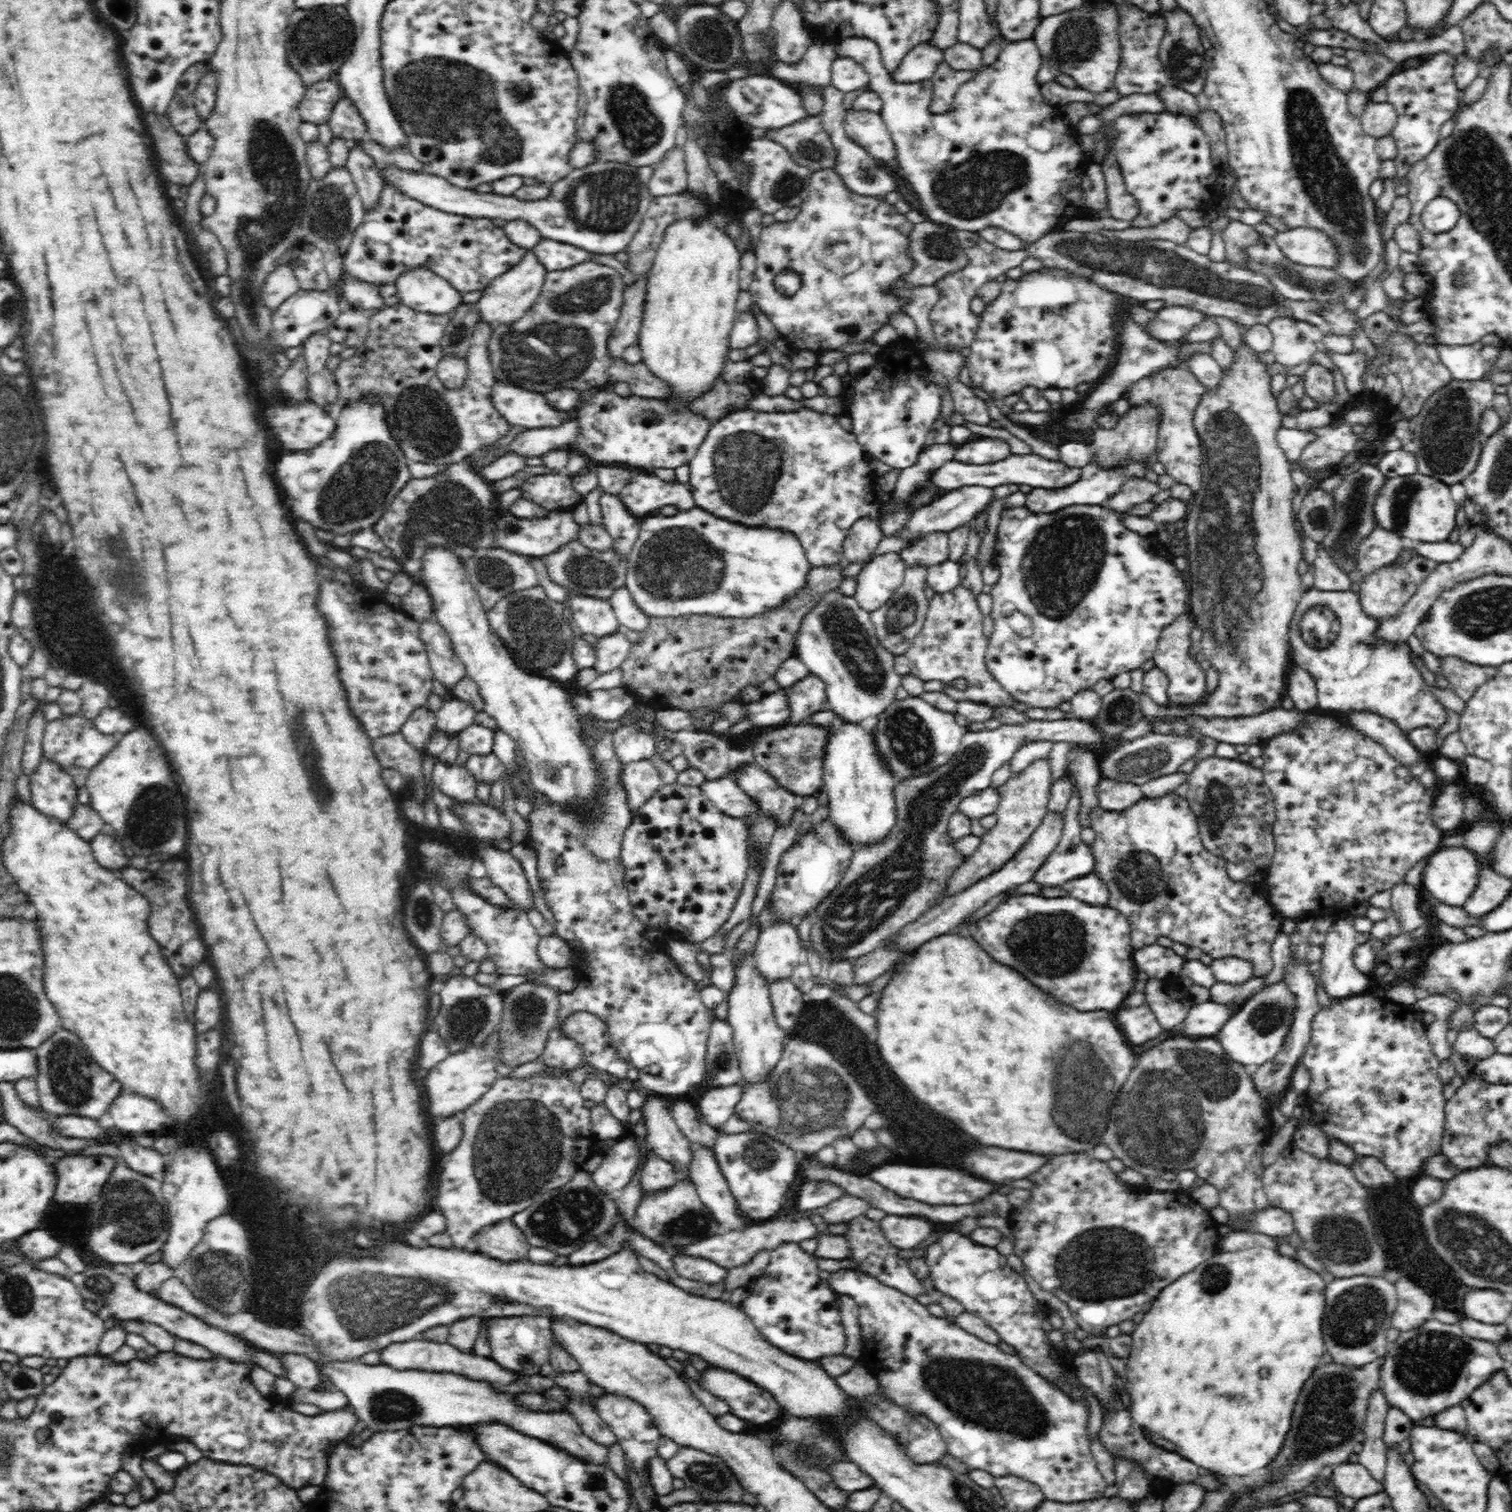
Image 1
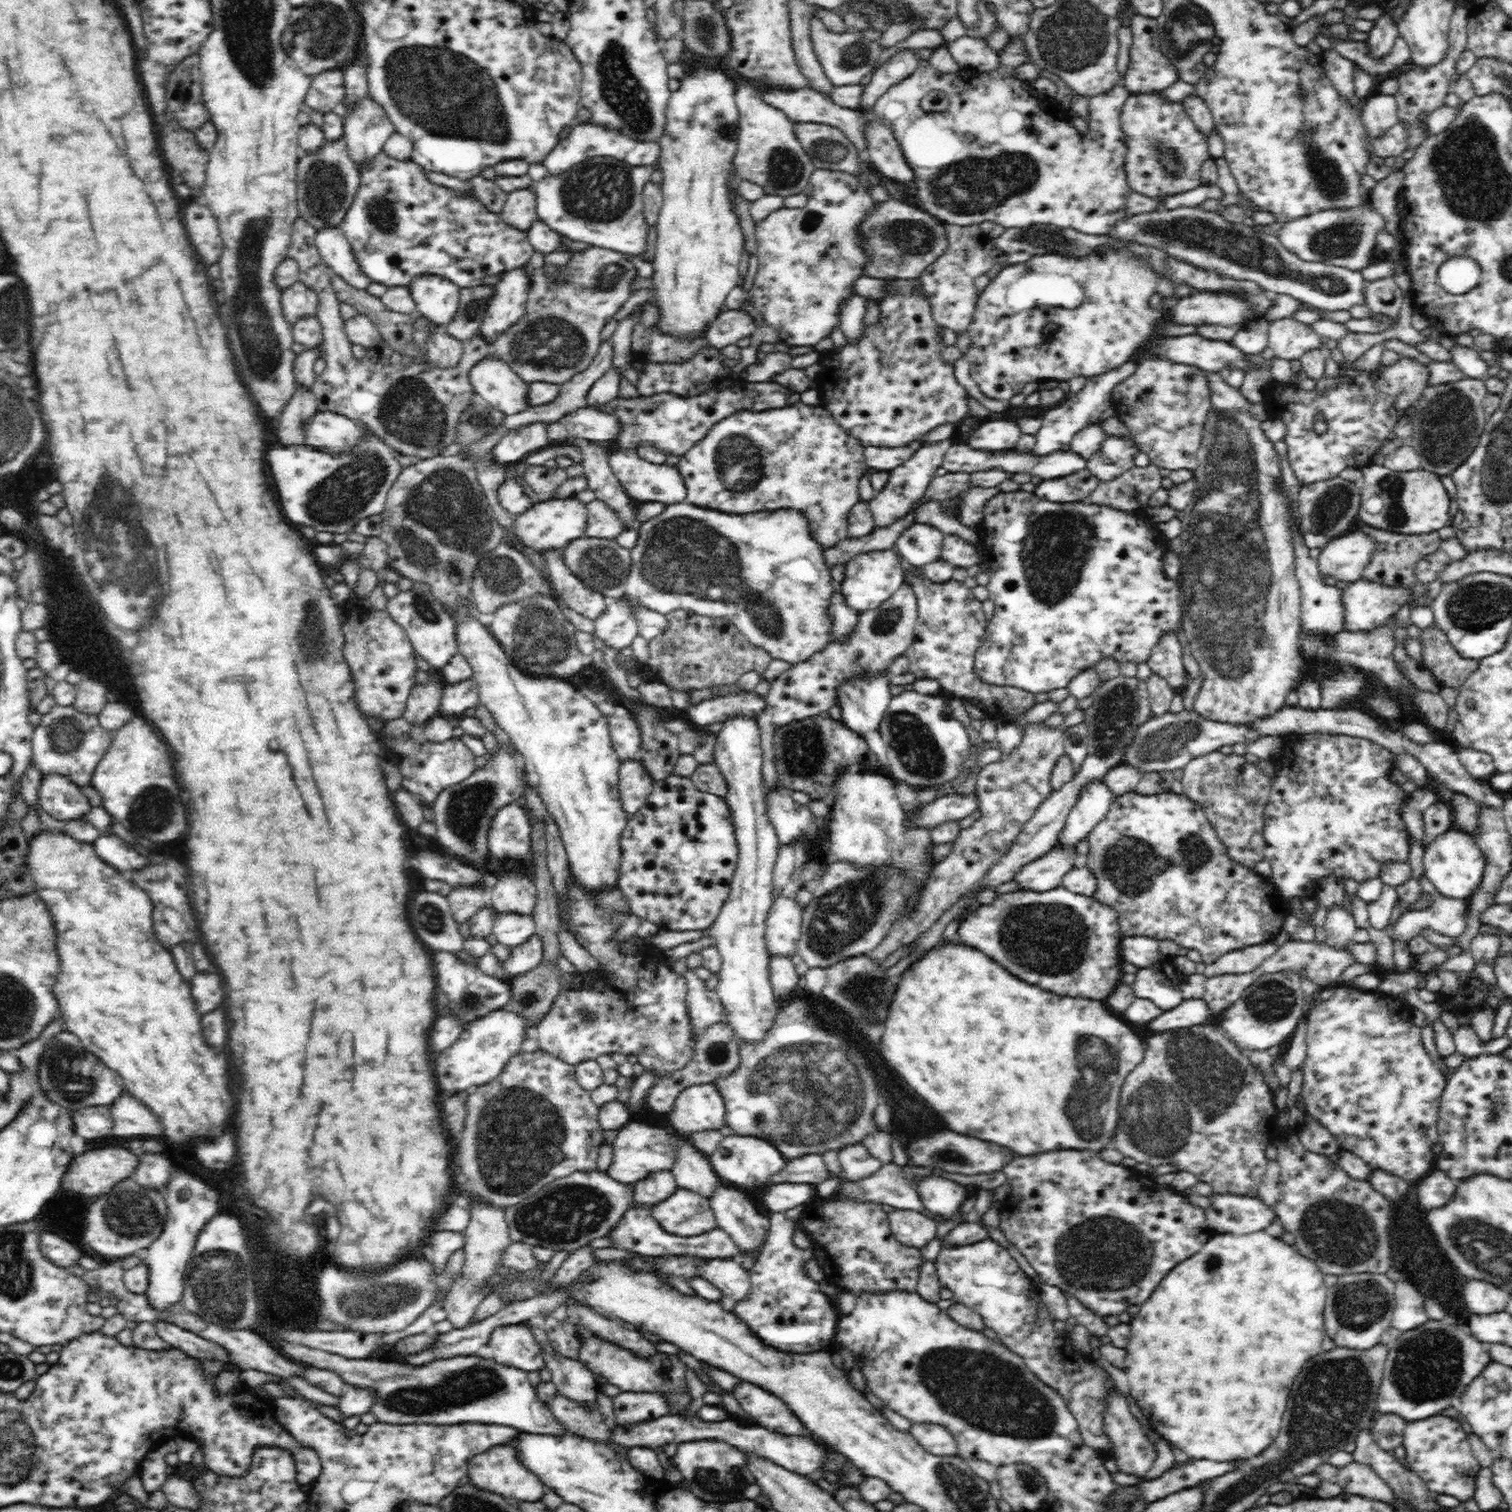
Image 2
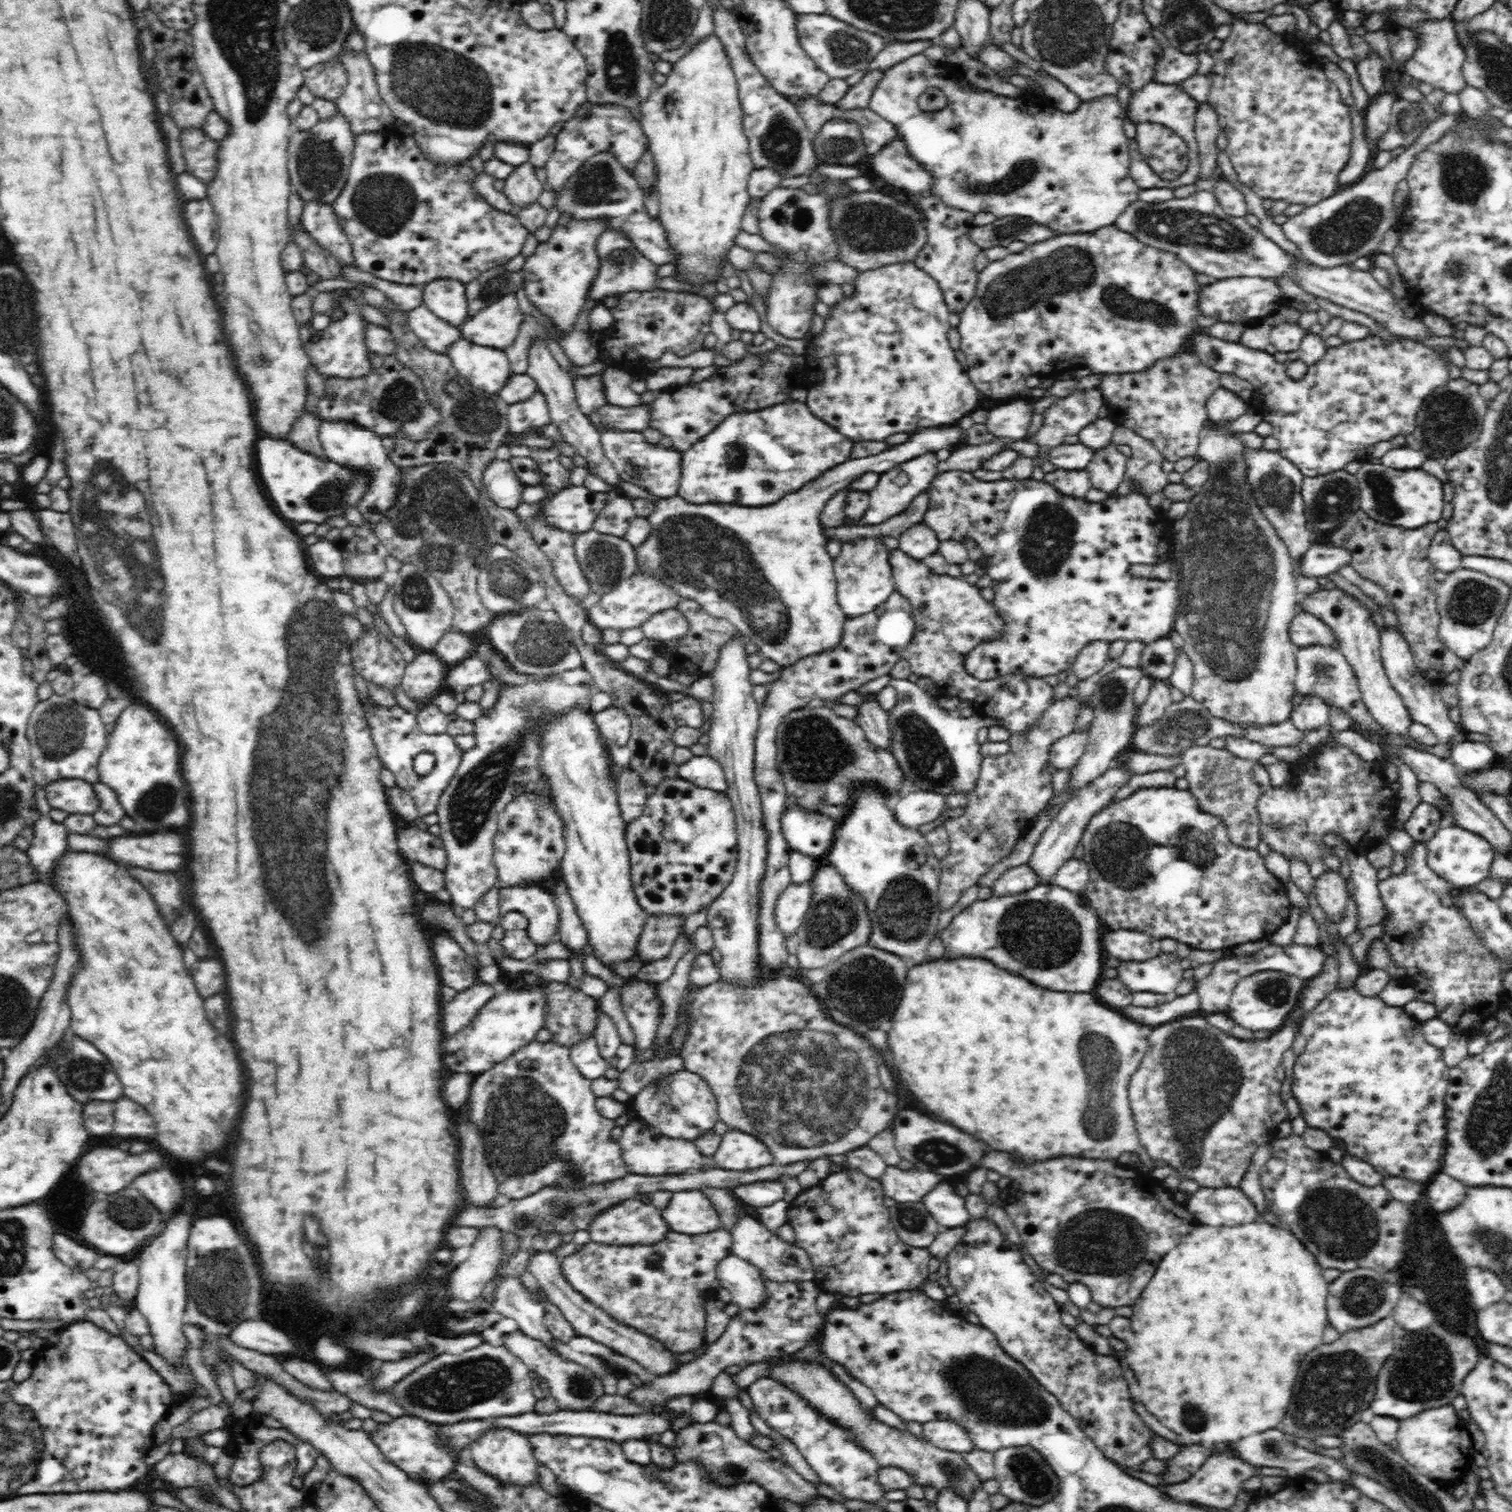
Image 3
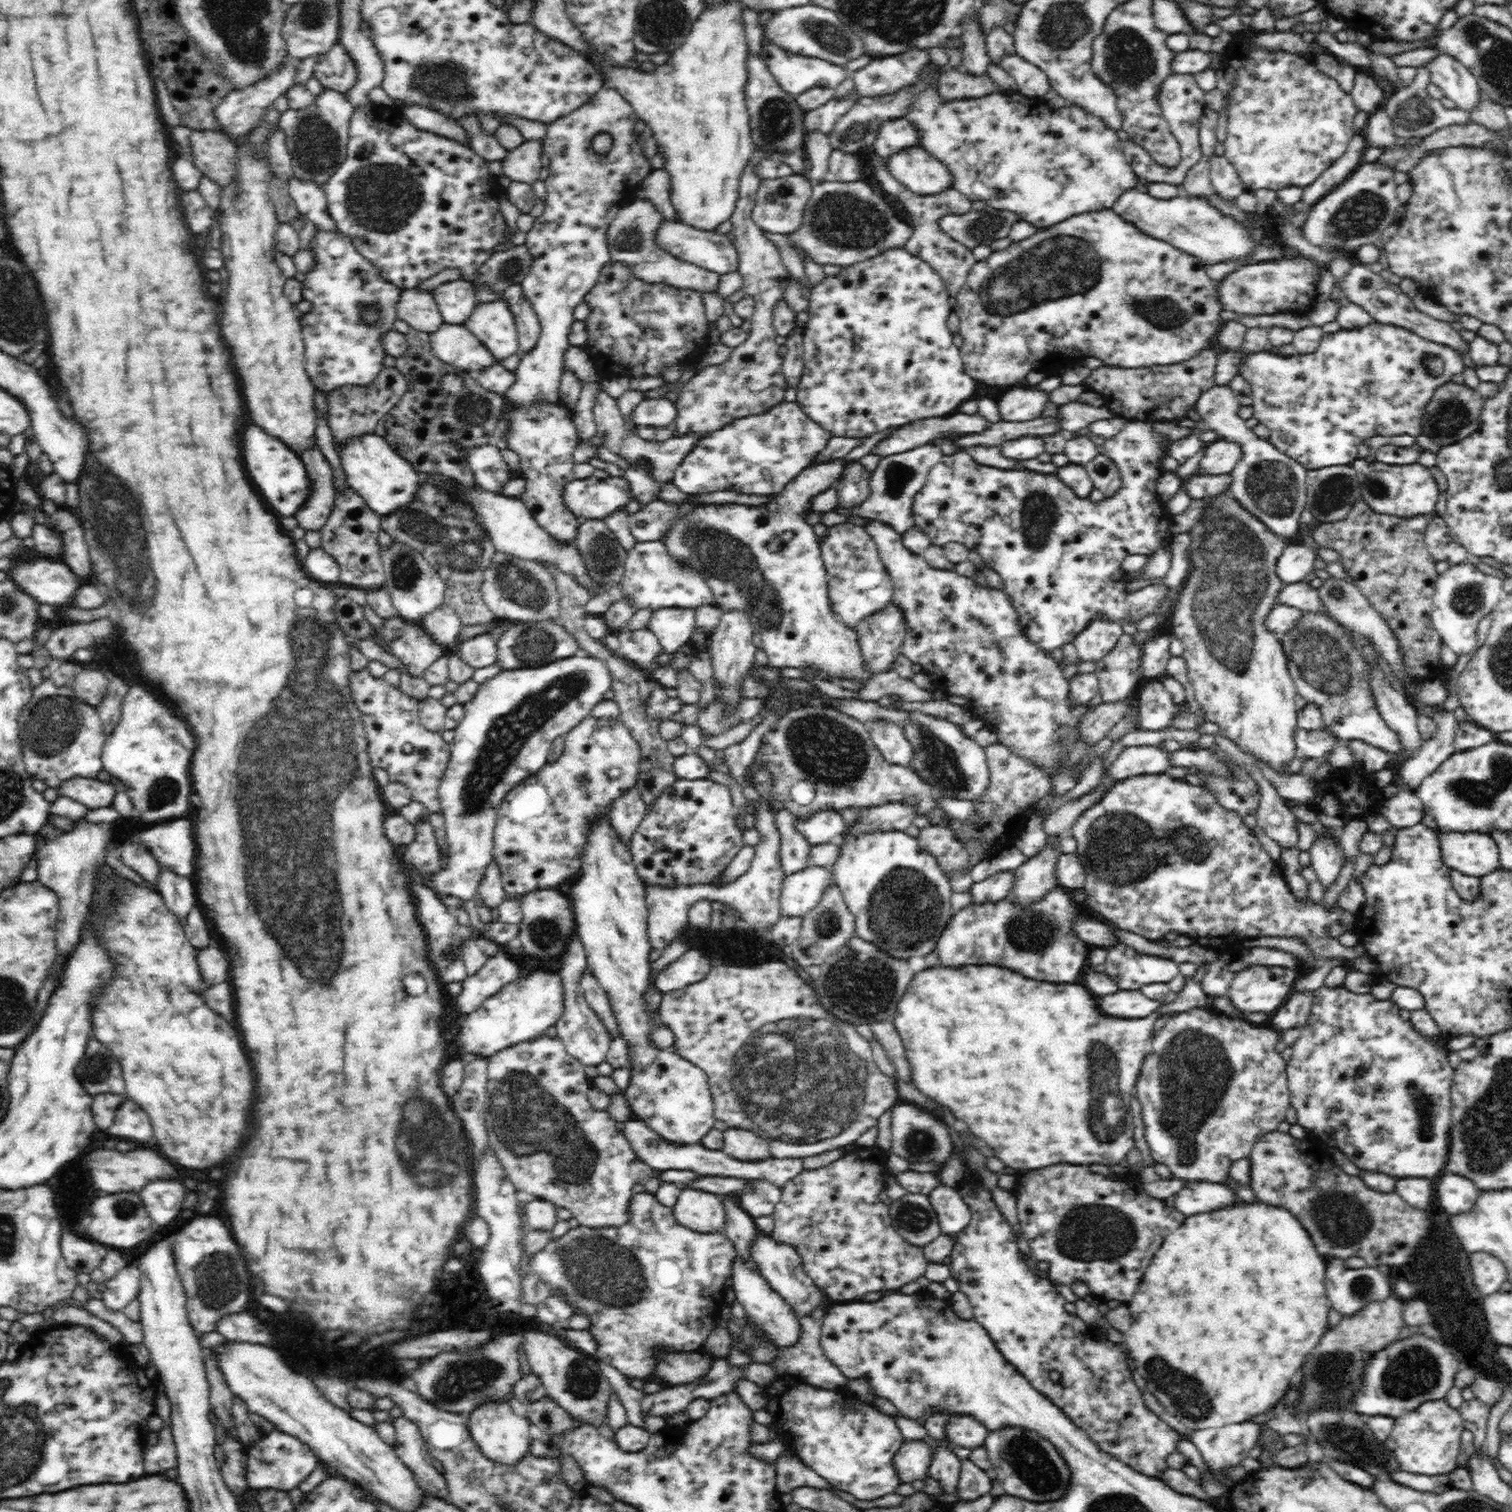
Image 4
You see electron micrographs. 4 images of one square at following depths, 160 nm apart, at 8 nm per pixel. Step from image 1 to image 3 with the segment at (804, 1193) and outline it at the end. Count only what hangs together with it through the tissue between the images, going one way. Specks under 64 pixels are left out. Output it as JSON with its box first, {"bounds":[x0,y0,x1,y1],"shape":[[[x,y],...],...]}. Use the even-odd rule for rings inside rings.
{"bounds":[732,1181,785,1206],"shape":[[[762,1181],[734,1187],[732,1194],[743,1203],[752,1206],[772,1206],[785,1200],[785,1186],[778,1181]]]}

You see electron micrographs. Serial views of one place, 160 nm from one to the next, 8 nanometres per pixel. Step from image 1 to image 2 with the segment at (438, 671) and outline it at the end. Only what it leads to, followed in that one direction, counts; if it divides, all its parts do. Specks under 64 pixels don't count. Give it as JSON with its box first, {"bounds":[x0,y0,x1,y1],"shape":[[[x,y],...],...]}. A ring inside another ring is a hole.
{"bounds":[386,581,458,670],"shape":[[[413,581],[412,588],[400,591],[395,597],[389,598],[386,609],[390,616],[406,631],[415,652],[434,669],[442,670],[447,662],[458,653],[456,642],[456,625],[450,612],[430,590],[426,583]]]}

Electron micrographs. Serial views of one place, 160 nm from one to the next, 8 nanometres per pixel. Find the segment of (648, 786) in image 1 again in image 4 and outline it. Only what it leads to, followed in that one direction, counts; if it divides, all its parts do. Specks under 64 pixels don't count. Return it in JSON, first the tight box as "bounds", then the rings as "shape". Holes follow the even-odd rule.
{"bounds":[608,786,649,847],"shape":[[[634,786],[623,797],[619,797],[612,802],[611,809],[608,812],[610,823],[620,832],[620,839],[629,847],[629,841],[636,828],[640,826],[644,816],[646,816],[649,806],[642,799],[642,794]]]}

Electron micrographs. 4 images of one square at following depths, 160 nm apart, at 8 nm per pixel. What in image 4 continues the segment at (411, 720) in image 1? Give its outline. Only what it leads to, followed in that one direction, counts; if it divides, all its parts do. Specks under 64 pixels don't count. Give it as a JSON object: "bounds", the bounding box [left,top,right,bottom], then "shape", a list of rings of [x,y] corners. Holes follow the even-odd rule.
{"bounds":[381,616,447,678],"shape":[[[400,616],[383,619],[381,633],[393,655],[402,661],[402,670],[416,678],[423,678],[426,670],[447,654],[420,624],[400,620]]]}

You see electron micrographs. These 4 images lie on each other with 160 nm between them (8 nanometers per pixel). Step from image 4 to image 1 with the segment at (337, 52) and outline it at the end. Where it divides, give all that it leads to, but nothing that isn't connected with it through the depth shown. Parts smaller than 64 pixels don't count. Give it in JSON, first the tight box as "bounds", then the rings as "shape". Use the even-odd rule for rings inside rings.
{"bounds":[298,79,342,125],"shape":[[[336,79],[320,81],[307,87],[298,111],[302,122],[320,125],[329,121],[335,104],[342,97],[342,88]]]}

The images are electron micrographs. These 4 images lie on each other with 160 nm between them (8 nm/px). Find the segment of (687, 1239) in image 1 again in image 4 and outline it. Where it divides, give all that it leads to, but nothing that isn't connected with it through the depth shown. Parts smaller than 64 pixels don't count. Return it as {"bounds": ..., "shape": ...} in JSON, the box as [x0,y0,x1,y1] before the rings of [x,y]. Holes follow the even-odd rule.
{"bounds":[673,1186,725,1233],"shape":[[[686,1186],[673,1206],[680,1225],[698,1233],[725,1233],[724,1207],[719,1196]]]}

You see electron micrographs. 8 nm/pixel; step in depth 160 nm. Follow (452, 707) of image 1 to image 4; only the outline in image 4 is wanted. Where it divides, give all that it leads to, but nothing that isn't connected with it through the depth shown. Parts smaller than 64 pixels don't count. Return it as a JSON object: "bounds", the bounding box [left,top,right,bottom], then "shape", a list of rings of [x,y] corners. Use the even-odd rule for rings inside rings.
{"bounds":[456,633,497,670],"shape":[[[490,633],[476,635],[456,646],[456,655],[472,670],[486,668],[497,662],[496,640]]]}

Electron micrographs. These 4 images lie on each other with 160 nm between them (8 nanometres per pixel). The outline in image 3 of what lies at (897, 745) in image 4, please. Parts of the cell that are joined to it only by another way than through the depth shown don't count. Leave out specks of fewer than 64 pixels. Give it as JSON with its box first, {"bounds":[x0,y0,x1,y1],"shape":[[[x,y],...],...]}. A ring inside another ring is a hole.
{"bounds":[854,692,891,749],"shape":[[[867,692],[862,697],[862,702],[856,704],[857,714],[854,716],[856,725],[862,728],[866,738],[874,745],[881,749],[889,749],[891,746],[891,730],[888,729],[888,711],[884,710],[878,702],[877,694],[875,692]]]}

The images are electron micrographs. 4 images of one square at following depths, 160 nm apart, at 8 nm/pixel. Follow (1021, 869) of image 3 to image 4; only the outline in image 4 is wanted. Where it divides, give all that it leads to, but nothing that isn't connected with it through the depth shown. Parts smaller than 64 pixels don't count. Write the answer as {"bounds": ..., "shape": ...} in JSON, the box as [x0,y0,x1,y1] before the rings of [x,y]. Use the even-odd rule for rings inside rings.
{"bounds":[969,870,1014,904],"shape":[[[1002,870],[990,875],[982,882],[973,883],[969,893],[972,894],[972,902],[975,904],[997,902],[1011,895],[1014,883],[1013,871]]]}

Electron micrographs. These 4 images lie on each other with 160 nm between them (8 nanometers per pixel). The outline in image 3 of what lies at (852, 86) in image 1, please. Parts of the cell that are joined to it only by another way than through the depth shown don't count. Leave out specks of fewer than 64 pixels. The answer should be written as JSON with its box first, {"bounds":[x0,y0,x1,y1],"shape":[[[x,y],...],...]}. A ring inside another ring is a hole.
{"bounds":[795,13,890,80],"shape":[[[829,13],[798,15],[795,25],[802,48],[829,79],[847,80],[858,70],[867,70],[870,62],[890,44],[890,41],[877,34],[854,28],[851,24],[830,16]]]}

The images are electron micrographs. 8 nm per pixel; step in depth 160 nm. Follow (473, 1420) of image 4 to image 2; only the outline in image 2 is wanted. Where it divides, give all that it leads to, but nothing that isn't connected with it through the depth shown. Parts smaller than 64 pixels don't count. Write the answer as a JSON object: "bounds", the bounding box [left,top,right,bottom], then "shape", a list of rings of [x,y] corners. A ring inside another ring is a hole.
{"bounds":[467,1444,547,1504],"shape":[[[511,1444],[489,1447],[482,1454],[473,1456],[467,1468],[467,1476],[472,1486],[488,1493],[499,1494],[513,1504],[541,1501],[547,1491],[544,1483],[523,1465],[518,1451]]]}

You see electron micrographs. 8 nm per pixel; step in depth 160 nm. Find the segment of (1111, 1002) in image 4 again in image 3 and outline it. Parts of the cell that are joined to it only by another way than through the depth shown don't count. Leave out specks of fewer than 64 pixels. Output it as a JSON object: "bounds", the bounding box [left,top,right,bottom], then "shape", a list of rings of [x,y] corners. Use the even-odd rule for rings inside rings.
{"bounds":[1119,990,1201,1028],"shape":[[[1194,990],[1184,996],[1172,996],[1164,1004],[1154,1008],[1142,1008],[1130,1004],[1120,1009],[1119,1012],[1122,1012],[1131,1021],[1155,1028],[1174,1022],[1177,1019],[1199,1016],[1201,1014],[1201,1002],[1197,991]]]}

